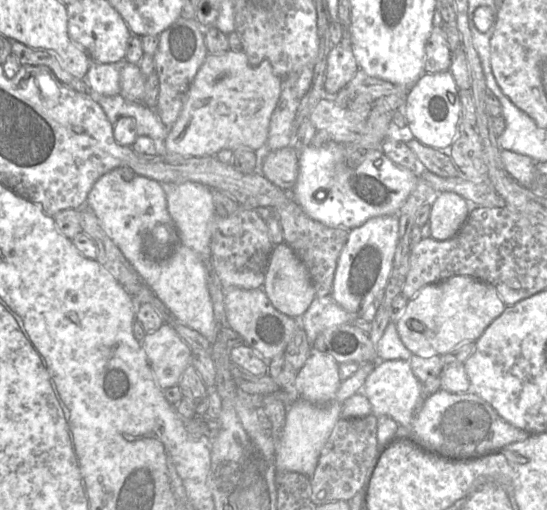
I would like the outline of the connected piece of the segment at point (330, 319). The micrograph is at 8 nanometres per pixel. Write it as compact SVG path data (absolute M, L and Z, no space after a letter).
M328 295L316 296L306 312L297 320L298 326L303 328L312 346L316 337L324 330L335 325L350 323L356 316L360 315L346 311L331 295Z

